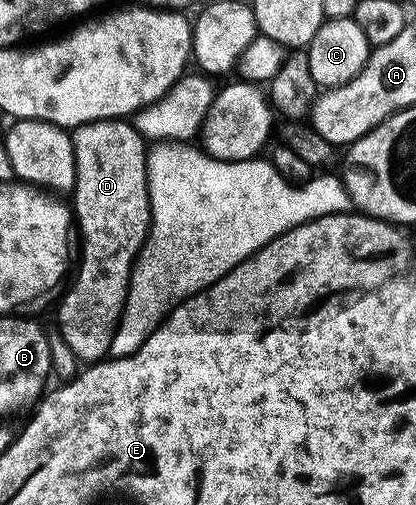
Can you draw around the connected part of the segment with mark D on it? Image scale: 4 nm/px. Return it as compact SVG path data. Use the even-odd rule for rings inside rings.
M122 118L113 120L93 120L90 124L79 124L73 129L72 139L74 141L74 187L72 189L72 216L76 221L76 232L82 235L82 261L78 264L78 273L74 276L74 285L62 296L62 305L58 308L58 332L62 335L62 340L66 343L66 348L78 360L82 362L102 362L110 356L112 346L112 334L118 325L118 319L122 317L122 307L126 301L126 291L130 285L130 269L134 266L134 261L139 255L140 249L147 239L150 230L150 195L146 189L146 154L147 145L144 137L133 127L130 122Z

